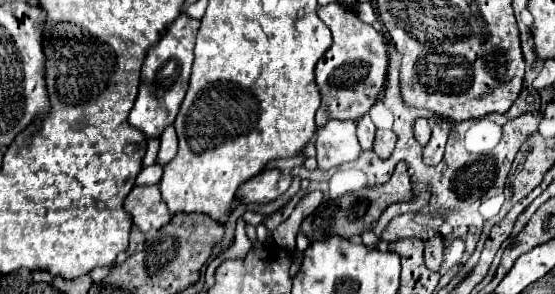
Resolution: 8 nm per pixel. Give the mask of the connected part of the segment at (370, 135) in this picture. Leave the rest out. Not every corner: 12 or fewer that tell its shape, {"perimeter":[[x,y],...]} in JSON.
{"perimeter":[[369,114],[357,124],[357,138],[363,150],[373,150],[375,124]]}

